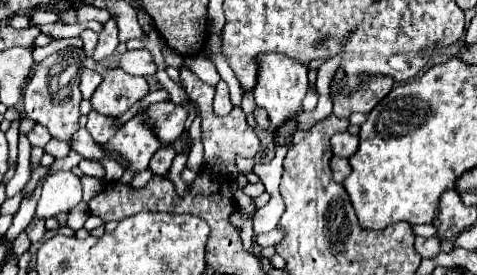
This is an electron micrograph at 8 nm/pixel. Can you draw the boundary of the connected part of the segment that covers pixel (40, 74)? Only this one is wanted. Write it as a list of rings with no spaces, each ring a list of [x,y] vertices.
[[[65,47],[35,65],[33,77],[23,91],[23,117],[45,125],[49,133],[61,141],[69,141],[79,129],[79,71],[83,69],[83,61],[87,61],[87,55],[81,47]]]

